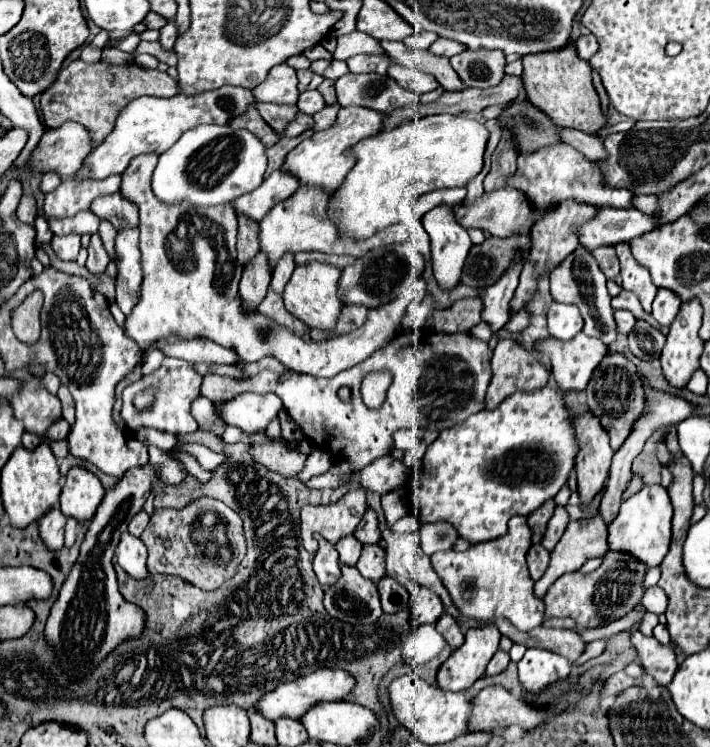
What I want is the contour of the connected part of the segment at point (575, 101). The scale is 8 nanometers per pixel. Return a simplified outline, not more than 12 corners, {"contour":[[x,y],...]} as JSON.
{"contour":[[575,42],[523,58],[527,98],[555,124],[605,118]]}

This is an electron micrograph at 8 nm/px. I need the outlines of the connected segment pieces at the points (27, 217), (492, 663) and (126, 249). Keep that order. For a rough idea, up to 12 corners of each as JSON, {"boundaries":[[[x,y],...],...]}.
{"boundaries":[[[23,196],[19,204],[21,222],[33,224],[37,216],[35,198]],[[497,650],[489,660],[485,674],[499,674],[509,664],[509,654]],[[137,228],[115,238],[115,302],[127,316],[141,284]]]}

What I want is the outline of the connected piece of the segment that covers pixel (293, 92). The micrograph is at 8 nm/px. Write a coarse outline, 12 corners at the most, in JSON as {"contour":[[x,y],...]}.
{"contour":[[273,66],[255,86],[257,102],[297,104],[297,74]]}

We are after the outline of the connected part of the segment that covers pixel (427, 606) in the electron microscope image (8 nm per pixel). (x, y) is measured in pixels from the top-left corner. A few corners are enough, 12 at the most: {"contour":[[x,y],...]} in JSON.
{"contour":[[421,588],[413,626],[435,622],[443,614],[441,598]]}

